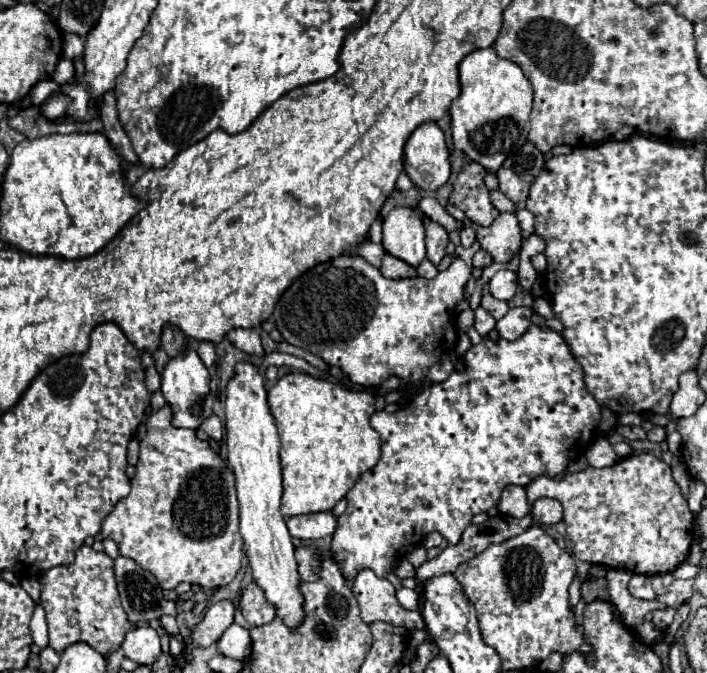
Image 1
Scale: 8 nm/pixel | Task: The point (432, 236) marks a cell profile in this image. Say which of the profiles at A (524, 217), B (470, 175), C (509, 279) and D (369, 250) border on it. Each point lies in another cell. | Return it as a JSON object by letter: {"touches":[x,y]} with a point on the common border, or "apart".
{"A":"apart","B":"apart","C":"apart","D":"apart"}

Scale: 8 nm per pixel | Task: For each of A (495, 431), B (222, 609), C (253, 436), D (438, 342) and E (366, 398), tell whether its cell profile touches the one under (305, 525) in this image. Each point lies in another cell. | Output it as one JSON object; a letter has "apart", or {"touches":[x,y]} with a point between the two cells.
{"A":{"touches":[336,526]},"B":"apart","C":{"touches":[287,527]},"D":"apart","E":{"touches":[308,513]}}

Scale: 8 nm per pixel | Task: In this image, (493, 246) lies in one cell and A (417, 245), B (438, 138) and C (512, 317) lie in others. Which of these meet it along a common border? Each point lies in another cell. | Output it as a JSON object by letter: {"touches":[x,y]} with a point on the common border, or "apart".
{"A":"apart","B":"apart","C":"apart"}

